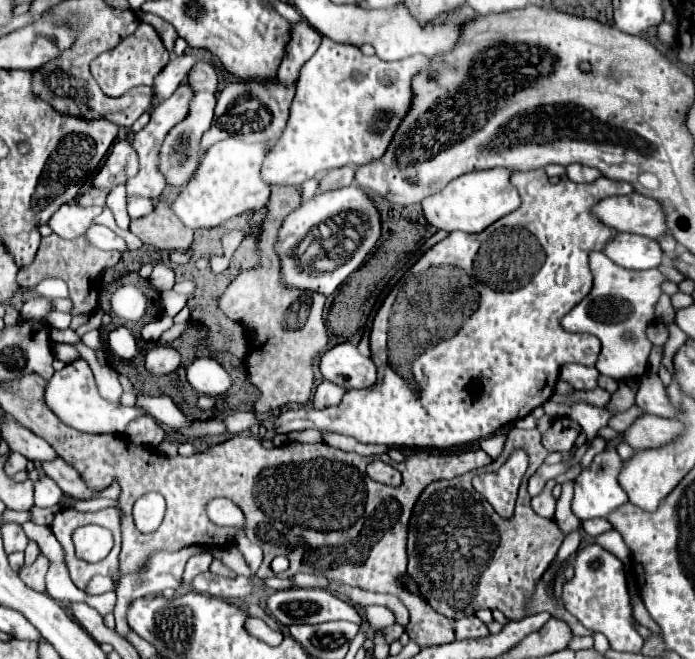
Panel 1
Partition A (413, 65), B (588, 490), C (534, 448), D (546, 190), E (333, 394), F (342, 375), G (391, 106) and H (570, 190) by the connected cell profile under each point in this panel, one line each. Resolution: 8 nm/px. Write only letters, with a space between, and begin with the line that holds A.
A G
B
C
D H
E
F

